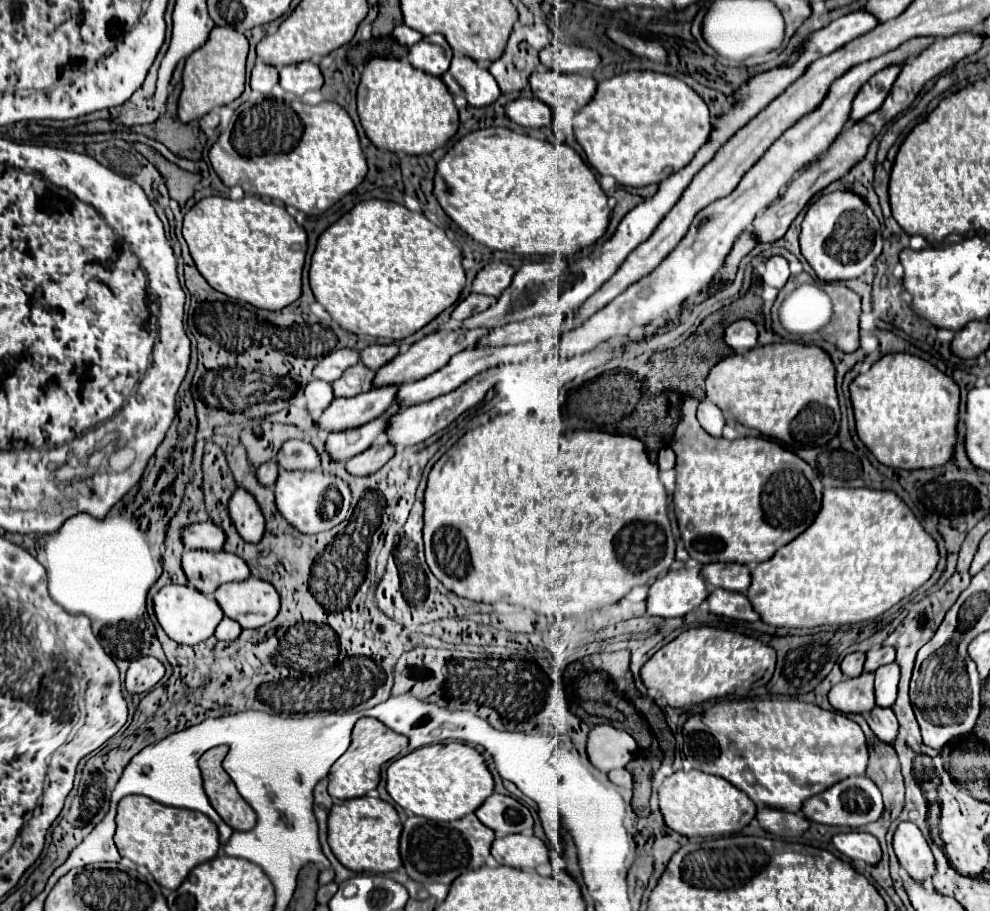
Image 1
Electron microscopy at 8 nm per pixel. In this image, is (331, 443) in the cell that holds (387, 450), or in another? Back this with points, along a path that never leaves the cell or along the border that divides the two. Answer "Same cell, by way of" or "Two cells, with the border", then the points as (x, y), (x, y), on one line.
Two cells, with the border (343, 464), (349, 458), (354, 458), (363, 450), (366, 450), (378, 437), (383, 437)

